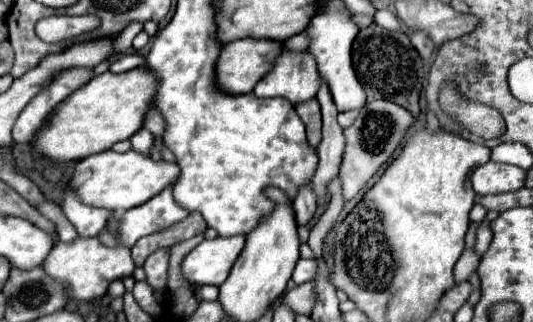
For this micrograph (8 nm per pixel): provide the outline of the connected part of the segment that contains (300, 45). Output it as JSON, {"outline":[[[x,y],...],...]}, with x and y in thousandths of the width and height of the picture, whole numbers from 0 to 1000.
{"outline":[[[576,96],[557,102],[557,109],[546,115],[542,127],[535,127],[535,140],[538,140],[542,152],[550,152],[550,158],[572,158],[572,152],[580,146],[580,109],[576,109]]]}

